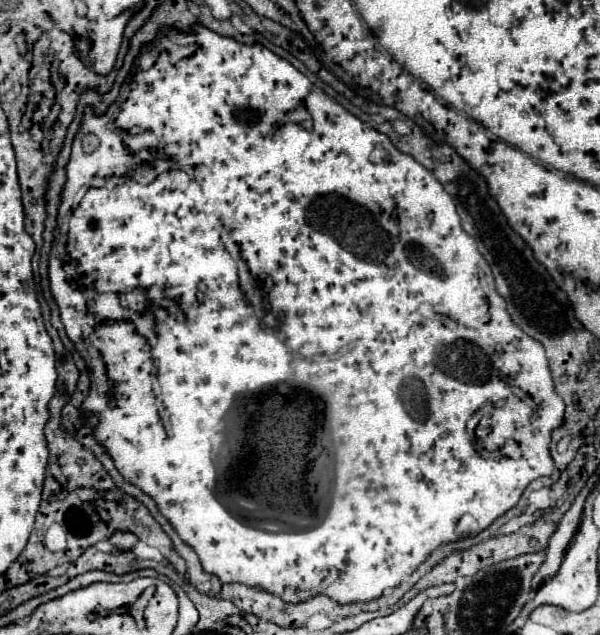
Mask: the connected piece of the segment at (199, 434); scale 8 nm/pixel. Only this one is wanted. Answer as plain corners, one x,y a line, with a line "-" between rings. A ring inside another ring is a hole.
193,25
193,33
177,33
175,29
169,29
169,37
171,37
173,43
177,43
177,45
197,45
197,51
195,51
191,57
181,59
179,63
169,63
169,55
167,55
167,53
161,53
151,69
147,69
147,71
137,71
137,73
133,75
133,79
131,79
131,93
129,93
129,99
127,99
127,101
123,101
123,103
119,103
119,105
111,105
111,109
109,109
105,115
101,115
101,117
99,117
99,115
93,115
93,107
87,105
85,111
83,111
83,121
81,121
79,133
75,135
75,141
79,141
79,139
81,139
83,135
87,135
87,133
95,133
97,137
101,137
101,135
107,133
107,117
113,117
113,119
115,119
115,125
121,125
119,131
123,131
125,127
127,127
129,133
153,131
153,133
157,135
157,139
161,141
159,155
163,155
163,157
177,157
181,167
185,167
185,165
193,167
193,175
191,175
191,177
187,175
187,171
181,169
179,173
165,171
163,175
159,175
159,177
157,177
153,183
149,183
149,185
139,185
139,183
135,183
135,181
127,181
127,183
119,185
114,190
108,190
105,187
90,188
79,203
79,207
73,209
73,213
71,213
71,221
69,221
69,239
67,239
67,261
63,263
63,261
57,259
57,255
53,255
53,253
51,253
51,257
49,257
49,287
51,287
51,295
53,295
55,303
59,305
61,321
63,321
63,325
65,325
67,337
69,337
75,345
91,343
93,347
99,347
99,353
101,353
101,357
103,357
103,361
105,361
105,367
107,367
109,385
111,385
111,389
109,389
109,397
101,397
95,389
89,389
89,395
87,395
85,401
81,403
81,413
83,413
85,417
89,417
89,415
95,415
95,417
97,417
99,423
97,423
95,429
93,429
93,437
97,439
97,443
99,443
101,447
105,447
105,451
107,451
109,457
113,459
117,471
123,475
123,479
125,479
127,483
139,487
145,495
153,497
153,501
157,503
161,515
173,525
173,529
175,529
177,535
181,537
181,541
187,543
189,547
193,547
193,551
197,553
197,557
199,557
199,561
201,561
205,573
217,575
223,583
243,583
243,585
249,585
249,587
259,587
259,589
263,589
263,591
267,591
267,593
277,595
279,599
283,599
283,601
287,601
287,603
301,603
301,601
307,601
307,599
311,599
311,597
315,597
315,595
327,595
327,597
331,597
333,601
337,601
337,603
341,603
341,605
359,603
359,601
373,601
373,599
381,597
381,595
385,593
385,589
395,589
397,585
401,585
401,583
403,583
403,581
405,581
405,579
407,579
407,577
409,577
409,575
411,575
411,573
413,573
413,571
415,571
415,569
417,569
417,567
419,567
419,565
421,565
421,563
423,563
423,561
425,561
425,559
437,549
437,547
441,547
441,545
445,545
445,543
451,543
451,541
459,541
459,539
465,537
465,535
477,535
477,533
481,533
483,529
487,529
497,517
501,517
503,513
507,513
509,509
513,509
513,507
519,503
519,499
521,499
525,487
527,487
533,479
549,477
549,475
553,473
553,467
555,467
555,465
553,465
553,459
551,459
551,453
549,453
549,443
551,443
551,433
553,433
557,427
563,425
565,403
561,401
561,397
559,397
559,395
555,393
555,389
553,389
551,369
549,369
549,363
547,363
547,357
545,357
545,349
543,349
543,345
541,345
539,341
535,341
533,337
529,337
527,333
523,333
523,331
511,321
511,317
509,317
509,313
507,313
505,299
503,299
503,297
497,293
497,289
495,289
495,279
493,279
493,273
491,273
491,269
489,269
489,263
487,263
485,257
481,257
481,253
477,251
477,243
473,241
473,237
469,237
469,235
463,231
463,227
461,227
461,219
459,219
459,215
457,215
457,211
455,211
455,205
453,205
453,199
451,199
449,193
443,189
443,185
433,177
433,173
429,173
429,171
427,171
421,163
417,163
411,155
405,155
405,153
401,153
399,149
395,149
395,145
389,141
387,135
383,135
383,133
379,133
379,131
375,131
375,129
369,129
363,121
359,121
355,115
351,115
349,111
345,111
337,101
333,101
329,95
325,95
321,89
317,89
317,87
315,87
315,85
313,85
313,83
311,83
301,71
297,71
289,61
281,59
279,55
275,55
273,51
269,51
267,47
263,47
261,43
253,43
253,45
239,43
239,41
233,41
233,39
229,39
229,37
223,37
223,35
213,33
211,29
205,29
203,25
-
299,101
305,101
305,105
307,105
307,109
309,109
309,113
311,113
311,129
305,129
301,123
283,123
285,115
291,113
291,111
299,105
-
377,143
383,145
383,147
391,153
391,163
379,163
379,165
375,165
375,163
369,161
369,155
371,155
371,151
373,151
373,147
375,147
-
223,229
225,229
227,233
231,233
231,239
239,245
239,249
241,249
241,251
239,251
239,253
241,253
241,259
247,261
251,275
253,275
255,279
257,279
257,277
271,277
273,283
275,283
273,291
269,293
269,303
267,303
269,311
267,311
267,317
265,317
265,329
261,329
257,317
253,315
253,309
247,305
247,301
245,301
243,295
241,295
239,281
237,281
237,265
235,265
235,261
231,259
231,255
225,251
225,247
223,247
223,243
221,243
221,231
223,231
-
73,283
77,283
77,285
81,285
81,287
87,289
93,288
97,293
99,293
99,291
115,291
115,293
119,295
121,303
123,303
125,307
129,307
129,309
143,309
143,307
147,305
147,297
143,295
143,289
147,289
149,285
165,287
167,293
169,293
173,299
179,301
179,307
183,309
183,313
185,313
185,317
189,319
189,323
179,323
179,321
175,319
175,315
169,315
165,309
151,307
151,309
155,309
155,331
157,331
157,349
151,351
149,345
147,345
147,341
145,341
141,335
137,335
133,323
123,323
123,321
117,321
117,323
115,323
115,321
111,321
111,323
101,323
101,321
95,321
93,317
85,315
85,299
83,299
83,293
81,293
79,289
75,289
72,286
-
153,357
157,357
157,361
159,361
159,365
157,365
157,381
159,381
159,387
161,387
163,407
165,407
165,413
167,413
169,423
171,423
171,437
167,437
167,431
165,431
163,421
161,421
159,411
157,411
157,399
155,399
155,393
153,393
153,387
151,387
151,385
153,385
153,377
151,377
151,373
153,373
-
281,382
288,384
294,389
307,390
307,394
322,400
322,405
324,405
323,435
321,435
321,439
317,441
317,447
319,447
319,451
323,451
323,455
327,453
327,459
329,459
329,474
335,474
335,489
327,489
327,495
325,495
325,503
323,503
323,509
325,509
323,513
325,513
325,515
323,515
323,521
317,525
317,517
315,517
315,519
313,519
315,523
313,523
311,527
307,527
307,529
291,527
291,529
297,529
297,531
281,531
281,529
279,529
279,523
273,523
273,521
269,522
269,529
266,530
260,530
246,525
240,520
233,519
233,517
225,511
225,507
219,503
213,493
216,477
221,477
220,473
219,475
217,473
221,461
229,461
231,471
235,469
235,463
237,464
238,461
240,461
240,465
242,465
241,468
244,468
240,469
242,475
249,472
248,467
251,467
249,464
252,463
249,459
251,459
253,455
235,455
235,451
241,451
241,449
245,447
244,438
245,428
247,426
247,423
237,422
236,418
231,419
225,415
227,409
231,407
235,395
239,395
239,393
259,391
-
507,441
515,441
515,443
519,445
519,451
521,451
519,457
509,457
509,455
497,455
497,453
495,453
495,451
503,449
-
463,517
473,517
473,525
465,527
465,535
459,535
459,531
463,529
463,525
461,525
461,523
463,523

